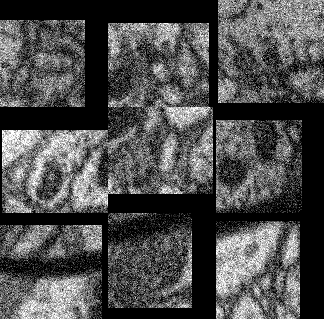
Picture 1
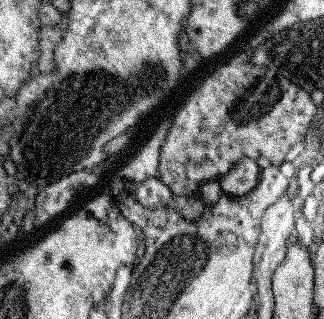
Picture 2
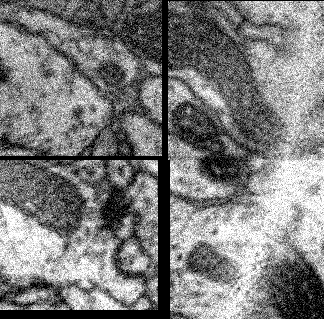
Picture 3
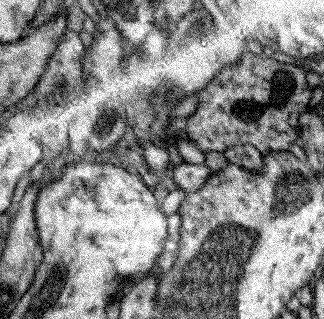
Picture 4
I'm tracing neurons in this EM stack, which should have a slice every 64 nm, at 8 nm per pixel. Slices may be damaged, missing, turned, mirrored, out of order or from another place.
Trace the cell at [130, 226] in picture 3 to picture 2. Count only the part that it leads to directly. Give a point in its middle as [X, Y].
[212, 193]

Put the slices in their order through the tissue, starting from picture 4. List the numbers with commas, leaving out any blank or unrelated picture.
4, 1, 3, 2

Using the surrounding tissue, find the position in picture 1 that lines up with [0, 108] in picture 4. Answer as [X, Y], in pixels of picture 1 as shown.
[7, 157]

